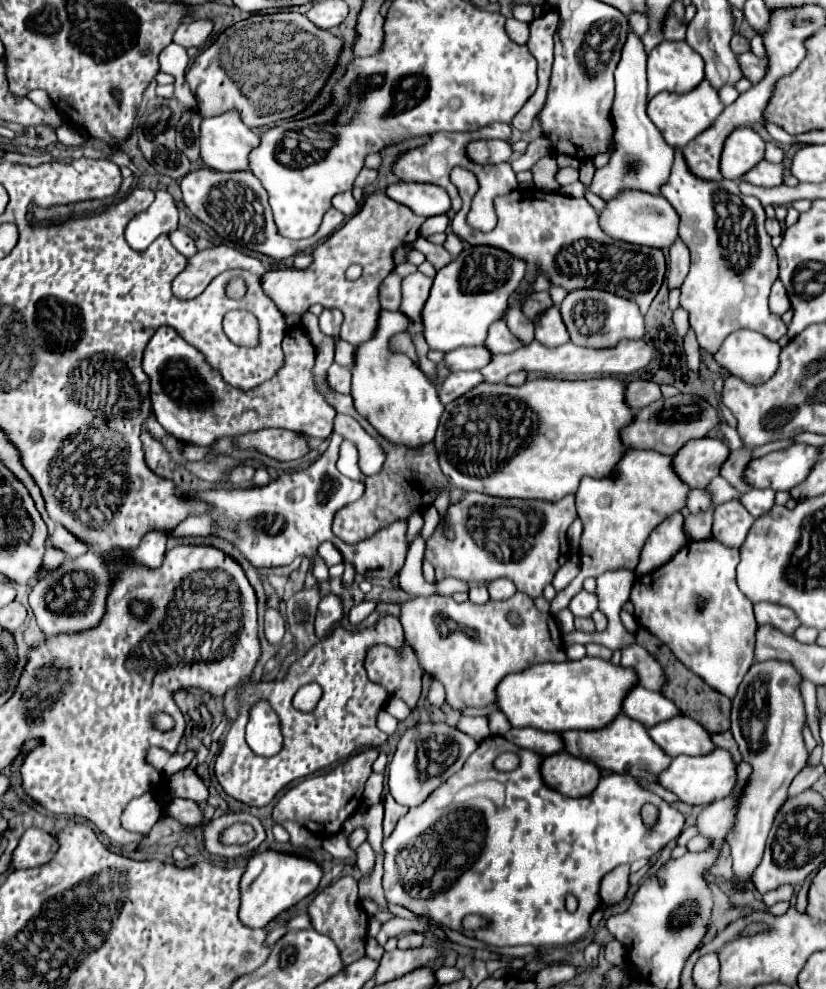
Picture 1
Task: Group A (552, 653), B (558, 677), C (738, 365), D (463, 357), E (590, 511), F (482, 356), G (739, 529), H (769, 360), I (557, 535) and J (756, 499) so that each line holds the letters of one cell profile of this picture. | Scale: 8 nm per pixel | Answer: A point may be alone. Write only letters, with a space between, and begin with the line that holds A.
A
B
C H
D F
E
G
I
J

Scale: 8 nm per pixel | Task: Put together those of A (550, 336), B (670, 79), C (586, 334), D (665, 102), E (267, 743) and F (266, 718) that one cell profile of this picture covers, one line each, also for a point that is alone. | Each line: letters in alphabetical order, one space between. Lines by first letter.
A
B
C
D
E F

